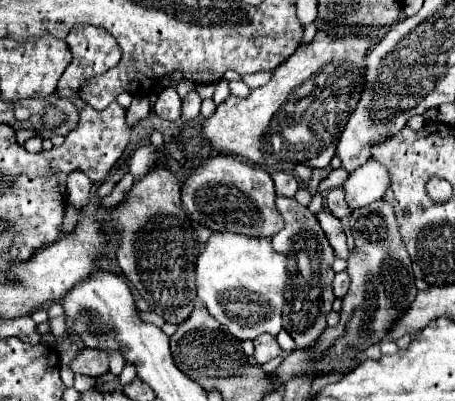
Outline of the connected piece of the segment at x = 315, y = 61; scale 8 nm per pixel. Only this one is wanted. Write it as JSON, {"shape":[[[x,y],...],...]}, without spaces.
{"shape":[[[317,32],[313,42],[301,44],[287,62],[275,68],[271,80],[265,86],[253,88],[247,98],[229,96],[227,102],[219,104],[215,114],[203,124],[205,142],[221,154],[243,158],[251,164],[259,164],[271,170],[277,168],[291,172],[297,164],[305,164],[309,168],[327,168],[335,156],[337,140],[341,138],[353,108],[357,108],[361,88],[365,86],[365,56],[369,52],[369,44],[371,42],[367,36],[335,36],[329,32]]]}

